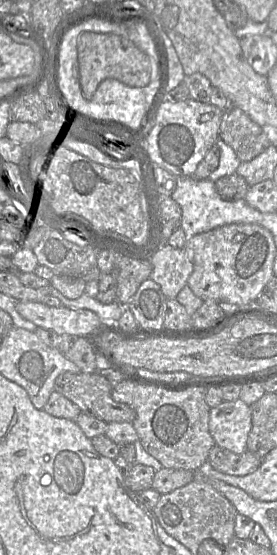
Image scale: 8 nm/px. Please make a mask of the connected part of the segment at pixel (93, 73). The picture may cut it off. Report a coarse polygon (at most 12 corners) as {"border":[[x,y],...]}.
{"border":[[82,32],[79,83],[90,100],[113,78],[144,88],[146,53],[113,33]]}

